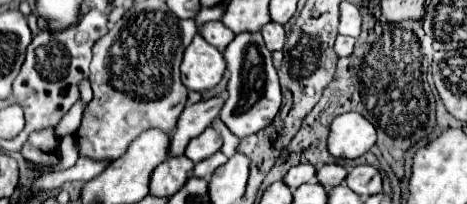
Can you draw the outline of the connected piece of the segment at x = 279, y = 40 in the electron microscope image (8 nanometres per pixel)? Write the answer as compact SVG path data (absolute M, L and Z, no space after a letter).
M270 21L268 25L264 25L262 37L264 37L264 43L266 43L268 51L282 51L284 41L286 41L286 33L284 33L282 25L276 25L276 23Z

